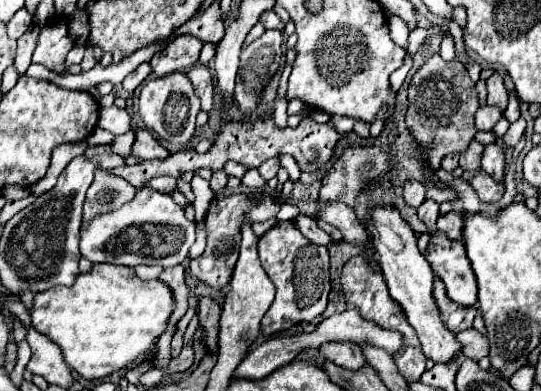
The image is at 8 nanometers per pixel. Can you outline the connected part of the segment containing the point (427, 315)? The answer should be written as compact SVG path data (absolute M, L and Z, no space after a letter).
M391 203L369 205L365 225L371 235L371 243L377 251L377 259L389 287L389 295L393 297L393 301L399 303L407 321L417 331L425 357L431 359L433 363L449 363L455 357L459 357L461 345L455 339L455 333L451 333L439 319L439 309L431 295L433 271L431 265L425 261L425 257L421 255L421 251L417 249L417 237L413 229L407 225L407 221L403 221L397 207Z

